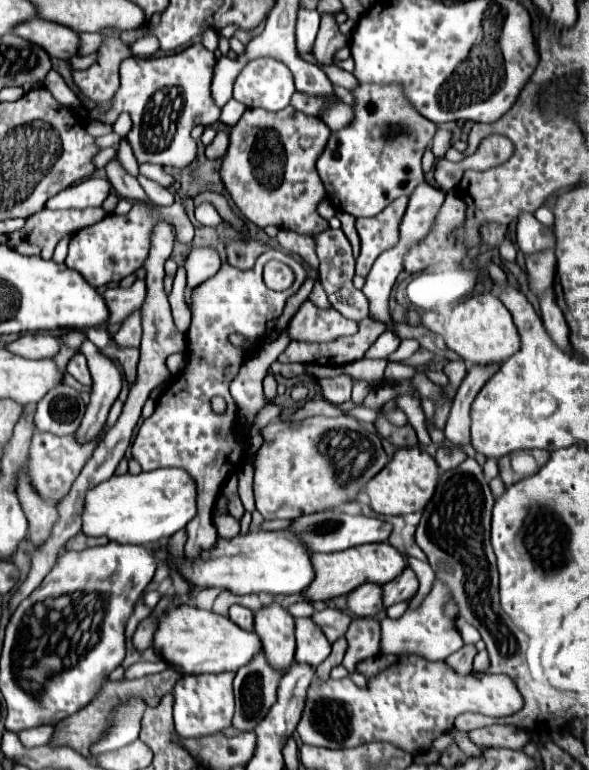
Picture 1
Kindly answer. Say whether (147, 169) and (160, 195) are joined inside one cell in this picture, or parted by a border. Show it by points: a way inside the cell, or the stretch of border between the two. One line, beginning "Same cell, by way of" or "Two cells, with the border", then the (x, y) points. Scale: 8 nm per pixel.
Two cells, with the border (139, 175), (143, 175), (144, 177), (147, 177), (148, 179), (155, 181), (156, 183), (158, 183), (158, 185), (169, 188)

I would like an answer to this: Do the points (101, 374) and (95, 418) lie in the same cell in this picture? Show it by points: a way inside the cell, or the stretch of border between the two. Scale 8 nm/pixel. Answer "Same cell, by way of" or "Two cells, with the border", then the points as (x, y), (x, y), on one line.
Same cell, by way of (93, 416)

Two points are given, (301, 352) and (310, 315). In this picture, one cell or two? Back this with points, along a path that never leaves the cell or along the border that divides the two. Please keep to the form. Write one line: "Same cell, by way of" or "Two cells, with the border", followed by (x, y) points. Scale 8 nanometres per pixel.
Two cells, with the border (293, 340), (301, 342), (330, 342), (334, 339), (343, 336), (353, 336), (359, 331), (358, 322)

